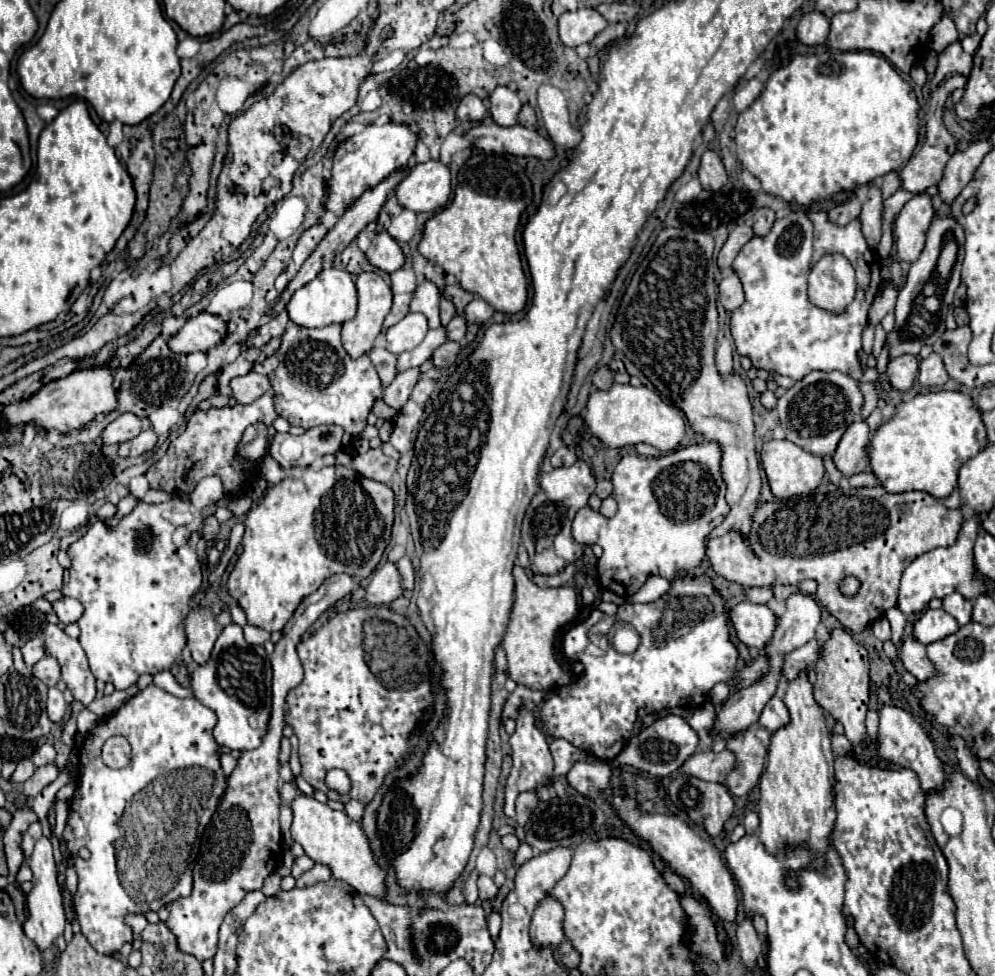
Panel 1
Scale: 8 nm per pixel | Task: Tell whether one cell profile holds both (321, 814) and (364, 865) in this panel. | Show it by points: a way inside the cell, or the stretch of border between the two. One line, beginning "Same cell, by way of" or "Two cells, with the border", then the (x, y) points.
Same cell, by way of (334, 844)

